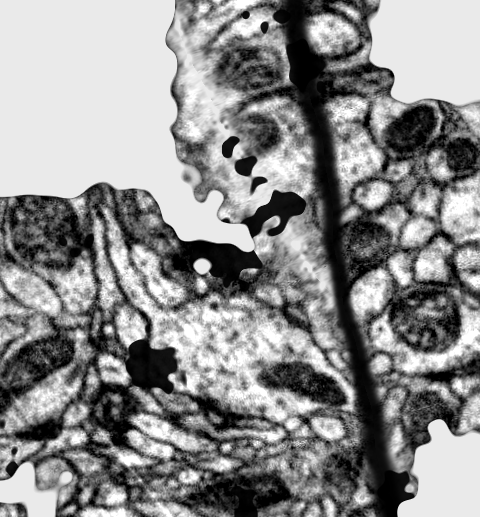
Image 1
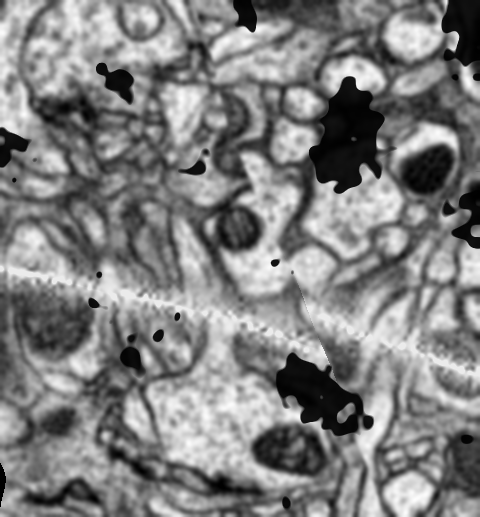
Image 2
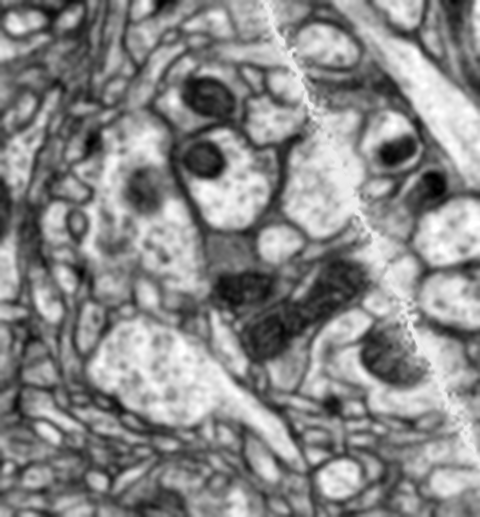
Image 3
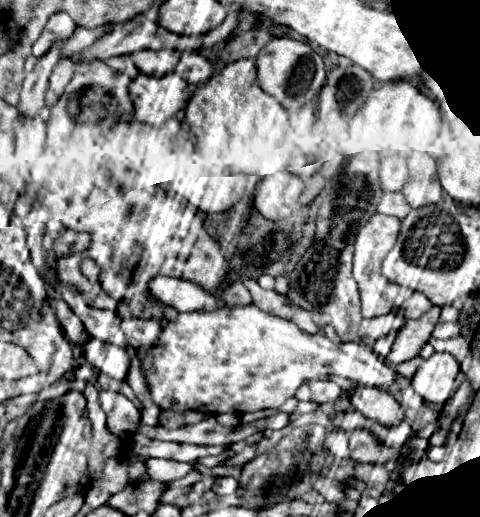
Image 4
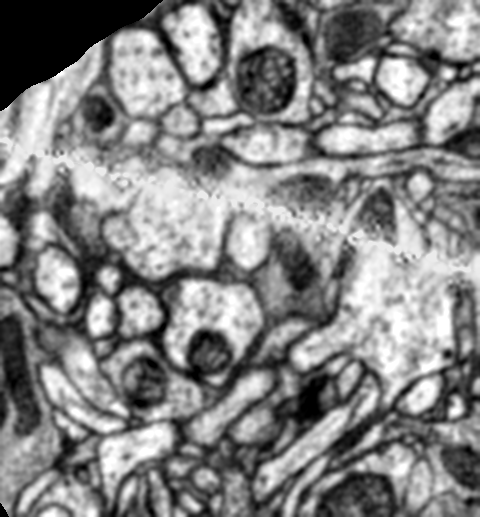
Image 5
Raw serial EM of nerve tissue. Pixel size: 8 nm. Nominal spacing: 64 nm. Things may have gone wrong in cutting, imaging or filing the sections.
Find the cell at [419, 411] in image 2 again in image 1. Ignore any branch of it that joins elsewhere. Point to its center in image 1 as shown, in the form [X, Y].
[431, 411]

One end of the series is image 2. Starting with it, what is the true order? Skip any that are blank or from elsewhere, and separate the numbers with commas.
2, 5, 1, 4, 3

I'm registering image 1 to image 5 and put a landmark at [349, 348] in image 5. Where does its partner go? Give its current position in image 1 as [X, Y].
[208, 289]

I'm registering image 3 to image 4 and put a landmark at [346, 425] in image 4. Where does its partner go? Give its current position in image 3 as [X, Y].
[232, 479]

